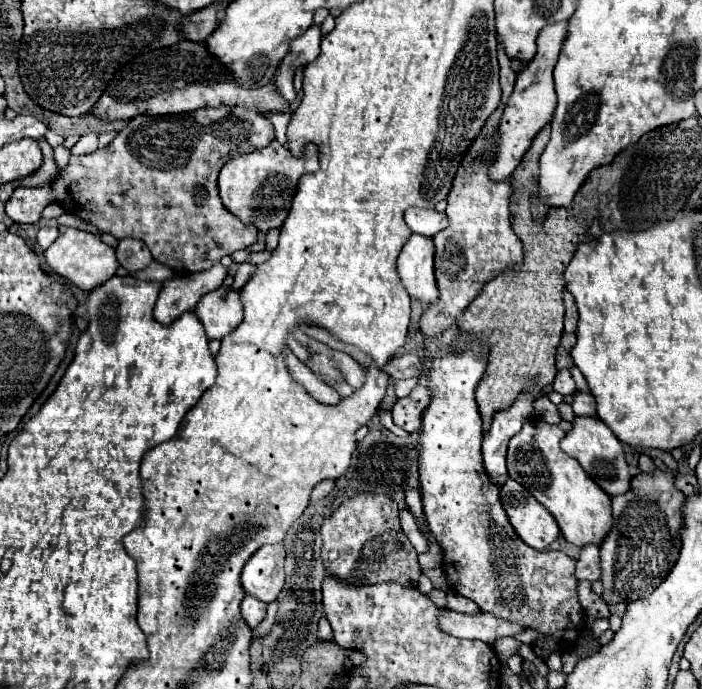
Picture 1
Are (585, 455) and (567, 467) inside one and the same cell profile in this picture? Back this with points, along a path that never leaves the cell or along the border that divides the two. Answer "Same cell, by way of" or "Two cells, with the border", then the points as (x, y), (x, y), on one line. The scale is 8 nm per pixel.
Two cells, with the border (567, 433), (560, 445), (562, 451), (578, 461), (582, 469), (598, 484), (598, 487), (611, 498)

